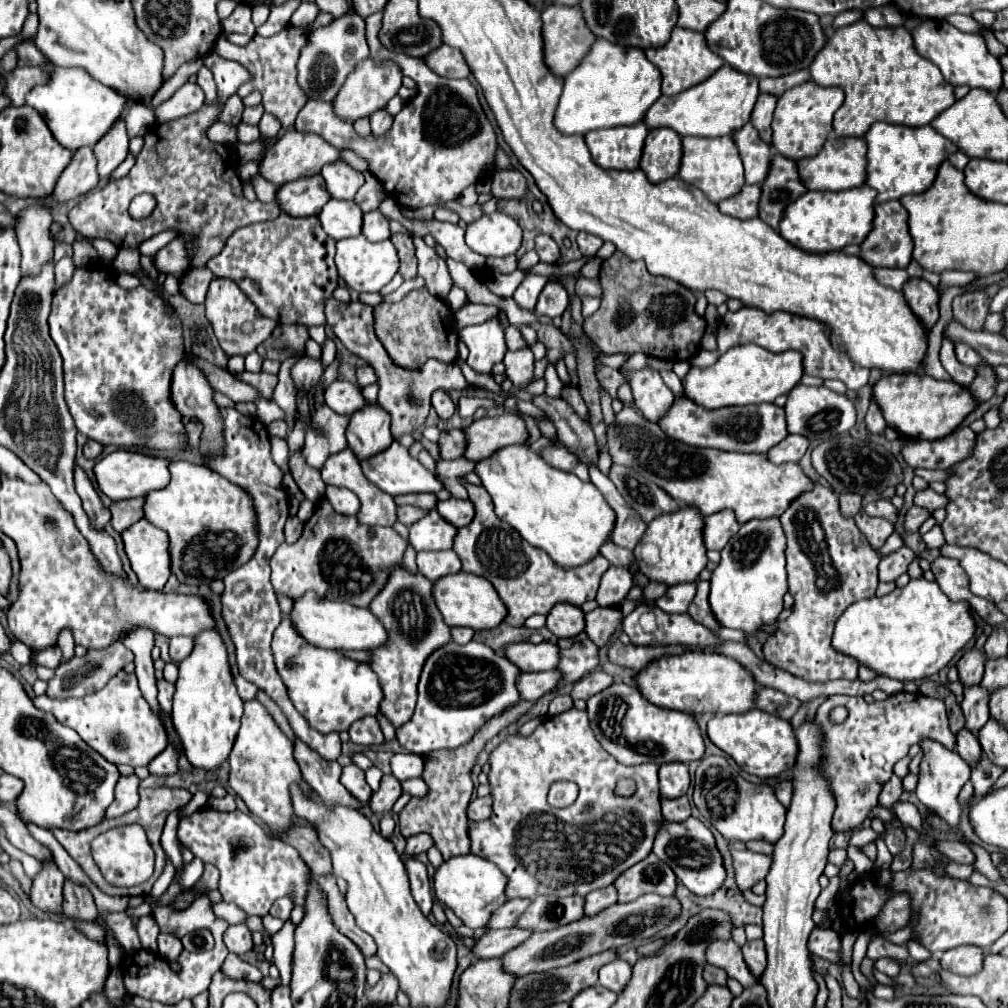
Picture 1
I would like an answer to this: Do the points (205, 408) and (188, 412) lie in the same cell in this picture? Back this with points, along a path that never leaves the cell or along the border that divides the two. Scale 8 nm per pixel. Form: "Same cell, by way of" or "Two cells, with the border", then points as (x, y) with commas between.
Same cell, by way of (197, 409)

